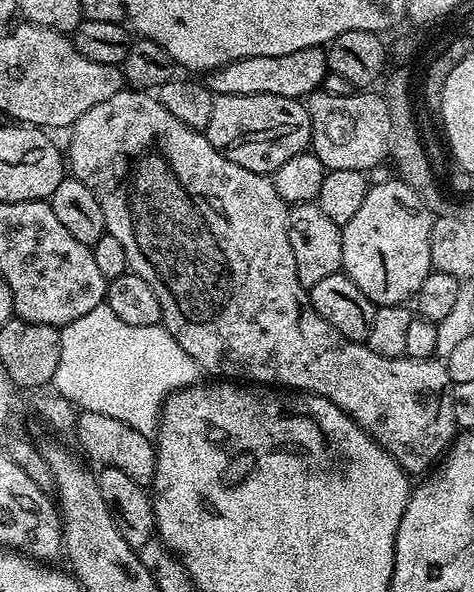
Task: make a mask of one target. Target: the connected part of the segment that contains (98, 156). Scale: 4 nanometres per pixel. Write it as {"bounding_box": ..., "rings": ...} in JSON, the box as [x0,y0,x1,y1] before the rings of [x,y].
{"bounding_box":[69,87,456,475],"rings":[[[123,87],[119,93],[112,95],[112,99],[104,99],[104,103],[96,103],[92,111],[84,111],[84,115],[80,115],[69,133],[69,172],[80,183],[84,183],[84,187],[88,187],[92,195],[96,195],[100,211],[104,211],[106,232],[111,233],[123,245],[128,255],[129,272],[144,279],[144,283],[148,283],[148,287],[156,291],[156,299],[160,299],[162,312],[161,324],[173,335],[176,343],[180,343],[180,347],[184,347],[184,351],[192,355],[203,374],[211,373],[214,376],[211,378],[214,379],[237,379],[242,383],[261,383],[266,387],[285,387],[290,391],[327,397],[333,405],[340,407],[340,411],[347,413],[367,435],[379,441],[398,460],[398,466],[410,475],[422,472],[425,474],[431,468],[430,460],[438,456],[441,458],[449,450],[456,437],[456,426],[452,415],[452,382],[445,364],[438,359],[376,355],[376,351],[372,351],[365,343],[350,341],[340,335],[336,327],[332,327],[318,314],[316,307],[312,307],[310,302],[307,286],[302,285],[300,275],[296,275],[296,259],[292,255],[292,243],[288,243],[288,202],[280,195],[280,191],[276,191],[273,176],[248,171],[248,167],[232,163],[232,159],[212,147],[203,130],[180,123],[180,119],[176,119],[176,115],[172,115],[168,107],[159,103],[157,96],[129,87]]]}

